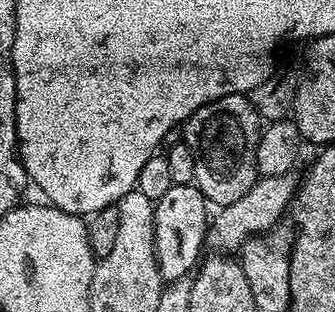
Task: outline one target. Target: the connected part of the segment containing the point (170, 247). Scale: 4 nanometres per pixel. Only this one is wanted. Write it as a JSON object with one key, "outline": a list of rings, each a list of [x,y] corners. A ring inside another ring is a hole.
{"outline":[[[193,184],[173,185],[170,192],[166,192],[166,196],[159,198],[154,205],[154,248],[160,265],[160,275],[165,283],[177,282],[201,261],[200,249],[205,249],[210,225],[210,203],[204,193]]]}

